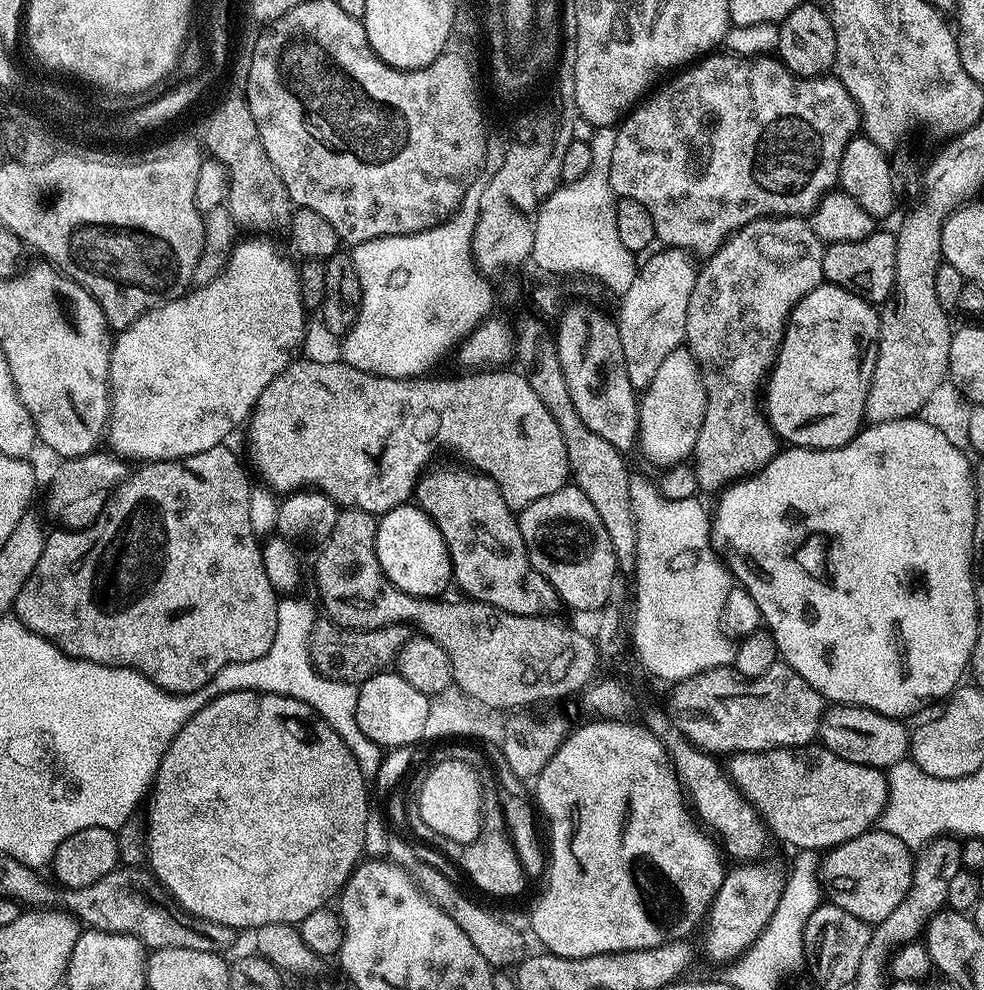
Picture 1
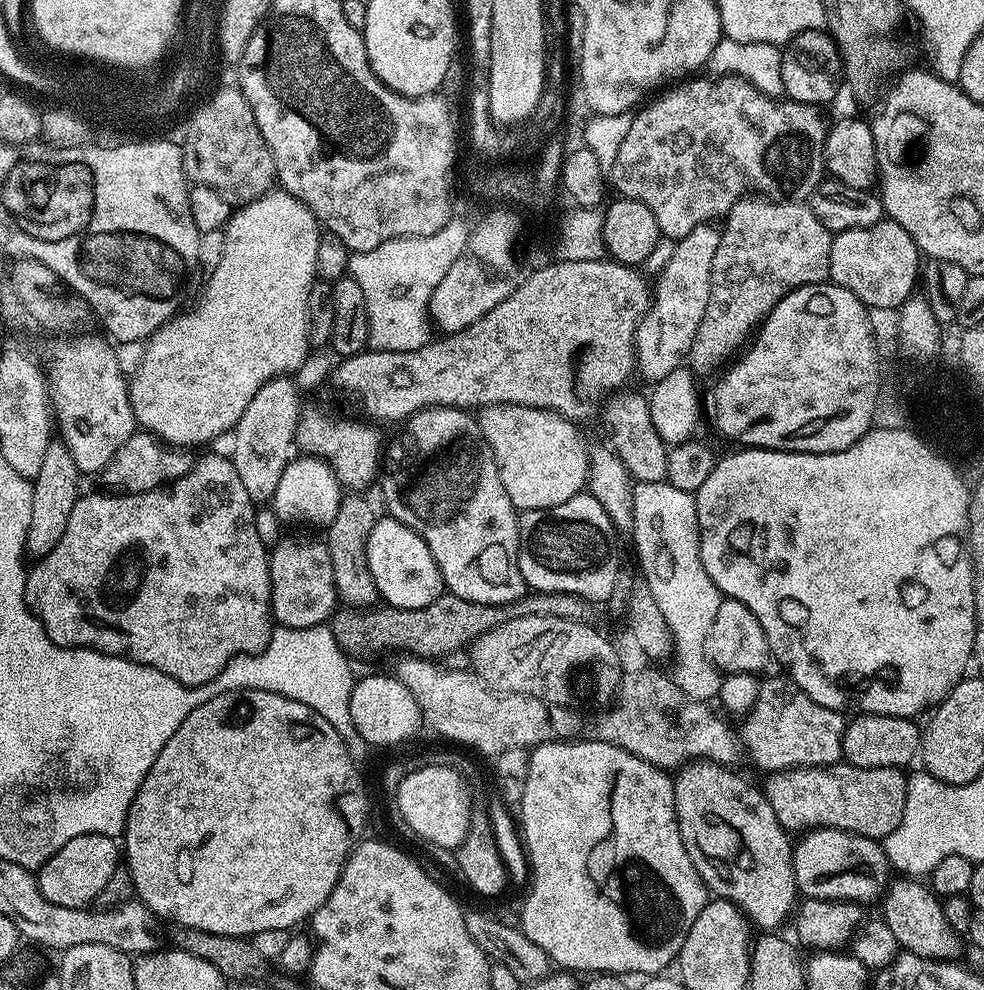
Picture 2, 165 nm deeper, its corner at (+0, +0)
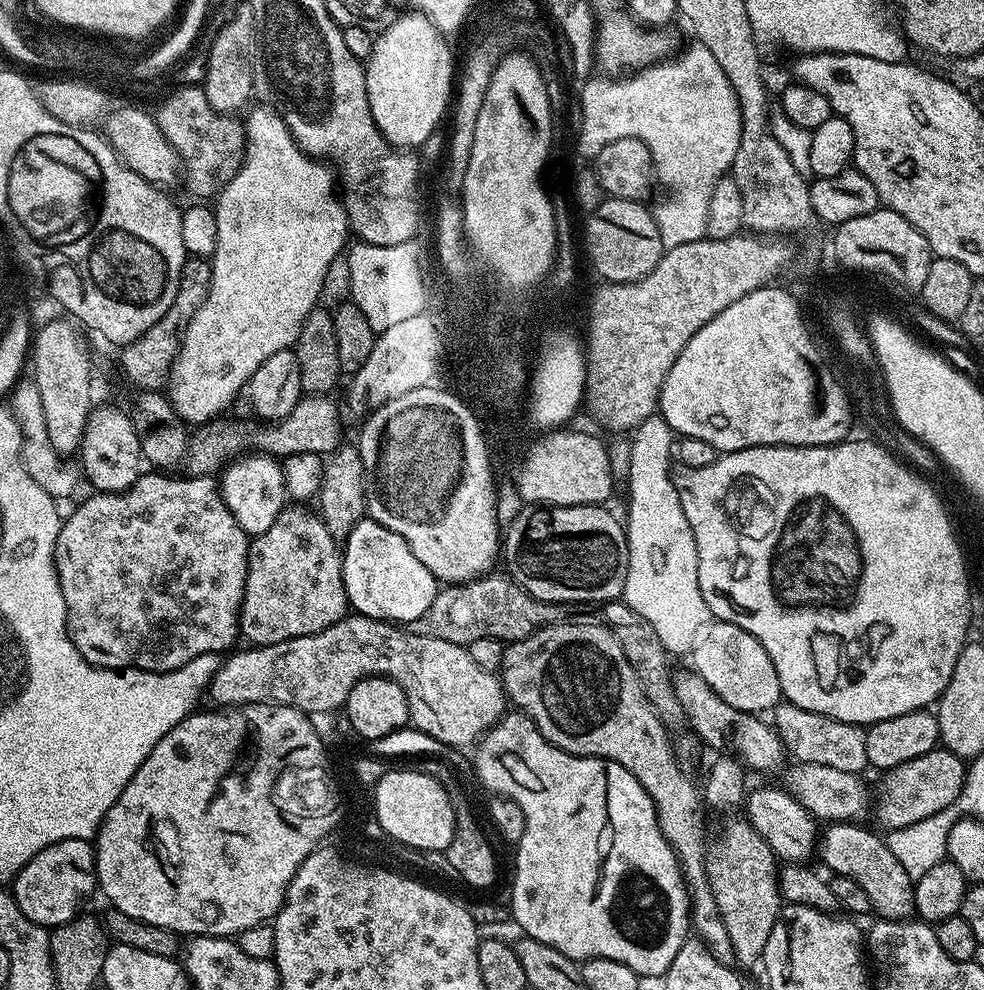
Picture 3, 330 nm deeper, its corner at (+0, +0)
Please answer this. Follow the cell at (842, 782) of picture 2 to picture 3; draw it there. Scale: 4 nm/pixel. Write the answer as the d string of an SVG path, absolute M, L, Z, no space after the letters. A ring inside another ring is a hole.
M938 746L922 758L910 758L910 762L902 762L902 766L894 766L883 773L884 781L880 784L880 793L874 796L874 816L880 824L885 824L885 829L905 828L914 826L914 822L922 822L922 818L930 818L942 810L953 807L958 794L964 785L967 767L965 761L955 756L949 748Z

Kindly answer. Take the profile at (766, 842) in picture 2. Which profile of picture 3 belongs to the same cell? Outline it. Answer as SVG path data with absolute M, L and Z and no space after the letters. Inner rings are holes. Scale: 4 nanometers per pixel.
M739 819L728 823L720 837L707 845L705 870L717 899L718 913L730 936L735 963L759 965L766 938L770 938L770 930L774 930L774 922L780 917L782 907L778 857L749 822Z

